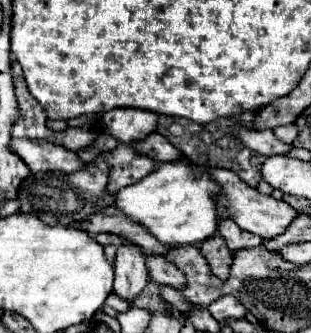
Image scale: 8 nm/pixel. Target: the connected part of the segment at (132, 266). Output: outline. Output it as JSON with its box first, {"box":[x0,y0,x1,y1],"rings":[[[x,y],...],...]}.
{"box":[114,246,148,306],"rings":[[[120,246],[114,260],[114,294],[120,296],[128,306],[146,288],[148,270],[144,266],[144,254],[132,246]]]}

